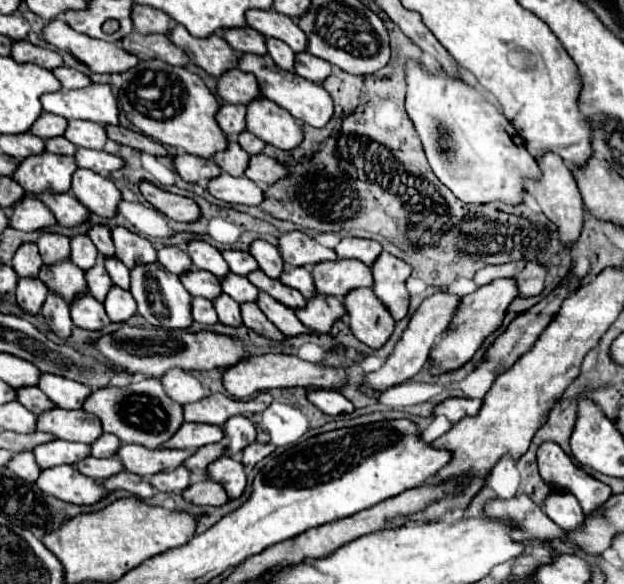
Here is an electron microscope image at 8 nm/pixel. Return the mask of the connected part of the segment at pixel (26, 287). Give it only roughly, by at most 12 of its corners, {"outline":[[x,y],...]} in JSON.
{"outline":[[20,279],[16,301],[38,315],[46,299],[40,279]]}

